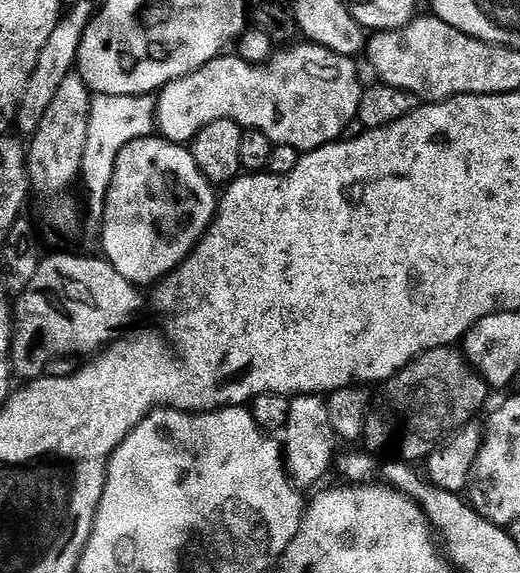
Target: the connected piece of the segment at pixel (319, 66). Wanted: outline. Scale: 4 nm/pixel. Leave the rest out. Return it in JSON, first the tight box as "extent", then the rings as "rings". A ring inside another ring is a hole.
{"extent":[156,41,363,152],"rings":[[[303,41],[302,46],[290,46],[287,50],[274,52],[263,65],[245,62],[237,56],[219,56],[204,68],[180,76],[162,87],[157,95],[158,112],[156,130],[169,142],[189,144],[208,124],[216,120],[232,120],[240,127],[264,132],[275,146],[291,146],[299,152],[318,150],[321,146],[339,141],[347,133],[350,122],[358,116],[362,99],[363,83],[358,83],[358,70],[354,58],[345,58],[323,46]]]}

